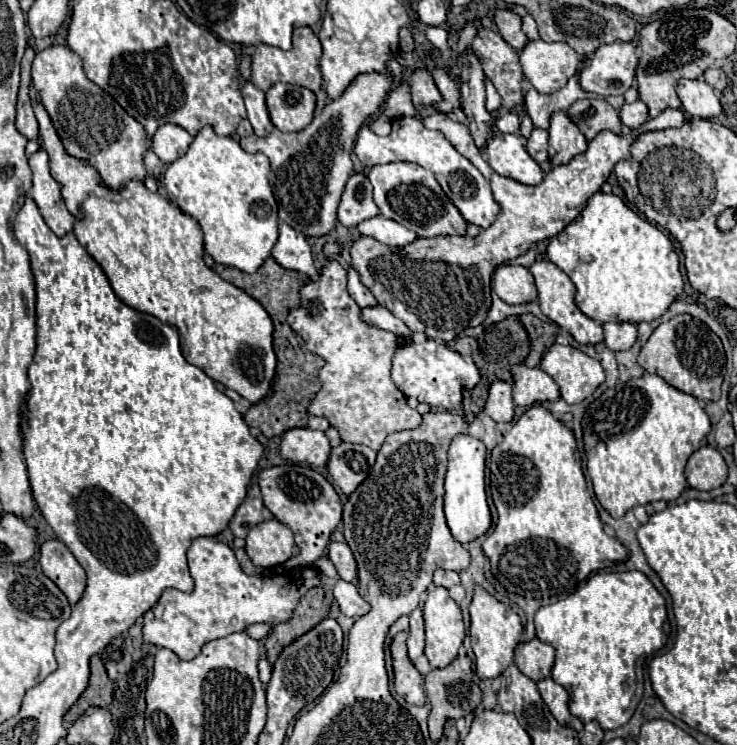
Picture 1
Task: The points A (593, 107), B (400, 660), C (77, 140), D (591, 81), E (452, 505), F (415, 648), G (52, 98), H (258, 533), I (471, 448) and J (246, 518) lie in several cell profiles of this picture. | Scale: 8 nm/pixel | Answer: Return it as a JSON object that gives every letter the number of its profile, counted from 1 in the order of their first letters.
{"A":1,"B":2,"C":3,"D":4,"E":5,"F":6,"G":3,"H":7,"I":5,"J":8}

